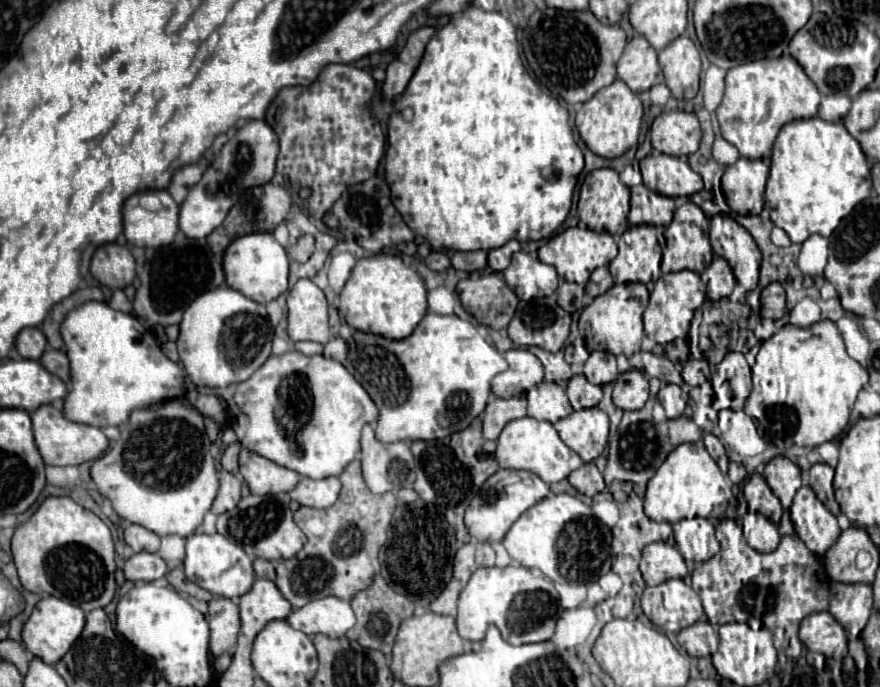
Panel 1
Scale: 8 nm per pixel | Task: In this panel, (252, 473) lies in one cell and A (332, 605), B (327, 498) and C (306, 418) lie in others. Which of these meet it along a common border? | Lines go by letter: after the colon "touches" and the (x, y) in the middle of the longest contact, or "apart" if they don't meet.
A: apart
B: touches (295, 485)
C: touches (271, 460)

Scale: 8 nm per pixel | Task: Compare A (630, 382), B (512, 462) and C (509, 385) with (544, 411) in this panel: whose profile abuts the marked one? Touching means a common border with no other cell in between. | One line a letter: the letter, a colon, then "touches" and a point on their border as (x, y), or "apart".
A: apart
B: touches (540, 419)
C: touches (536, 384)

